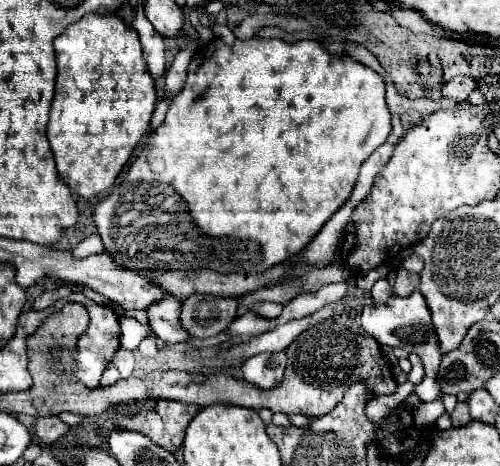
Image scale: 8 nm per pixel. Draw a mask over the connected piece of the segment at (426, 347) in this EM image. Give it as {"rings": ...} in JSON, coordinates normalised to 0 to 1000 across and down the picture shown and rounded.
{"rings":[[[826,627],[814,639],[782,635],[770,652],[730,652],[722,665],[722,700],[730,717],[738,717],[758,742],[782,742],[782,747],[806,747],[814,755],[830,755],[846,773],[850,807],[842,824],[830,828],[830,850],[838,863],[862,863],[878,850],[878,824],[874,824],[874,798],[878,798],[878,734],[870,730],[870,708],[862,704],[862,670],[854,670],[854,652],[846,644],[842,627]]]}

